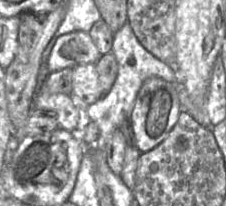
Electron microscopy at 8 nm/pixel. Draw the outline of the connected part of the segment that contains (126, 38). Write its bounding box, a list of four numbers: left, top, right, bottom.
[84,22,177,151]

